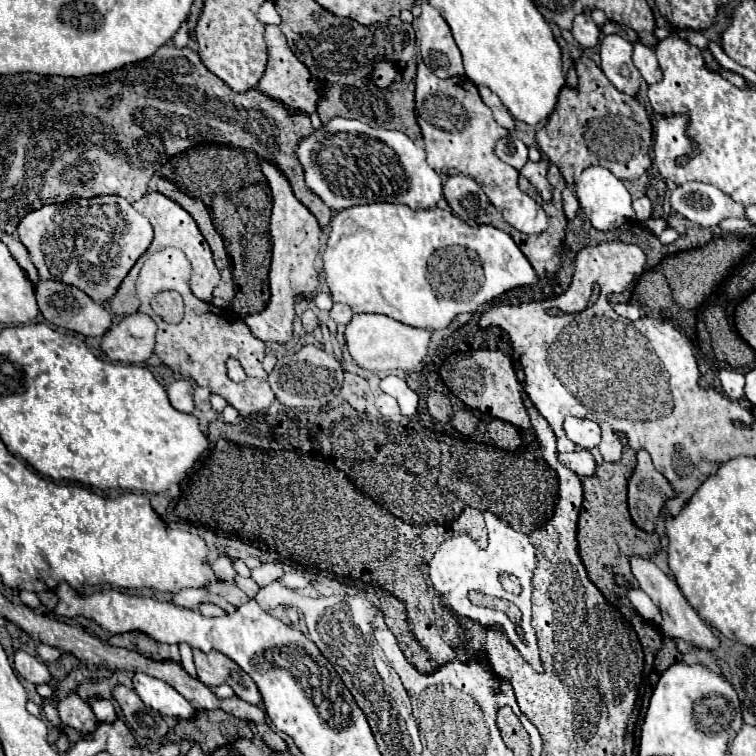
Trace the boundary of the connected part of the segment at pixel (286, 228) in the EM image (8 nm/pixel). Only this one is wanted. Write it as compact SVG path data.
M261 160L261 170L273 192L273 212L271 212L271 240L273 258L269 268L269 290L271 298L263 312L245 316L243 322L249 326L251 334L263 342L289 344L293 340L293 320L295 320L295 298L315 294L319 280L315 260L321 248L321 226L317 218L295 198L289 180L279 170L277 164Z

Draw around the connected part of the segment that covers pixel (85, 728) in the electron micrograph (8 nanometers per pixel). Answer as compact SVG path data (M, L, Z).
M76 692L61 700L57 705L57 711L63 724L73 728L75 732L89 734L97 728L98 720L91 707Z

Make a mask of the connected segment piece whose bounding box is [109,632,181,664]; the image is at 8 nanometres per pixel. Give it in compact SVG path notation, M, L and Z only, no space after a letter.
M127 632L127 634L115 634L109 638L111 646L119 646L119 648L127 648L127 650L137 650L139 654L163 662L163 660L171 660L181 664L181 656L179 656L179 648L177 646L169 646L169 644L159 644L155 640L151 640L147 634L143 632Z

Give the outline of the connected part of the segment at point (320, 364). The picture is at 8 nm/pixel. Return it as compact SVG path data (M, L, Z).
M307 344L297 352L287 352L277 360L273 372L269 374L269 384L277 396L277 400L291 408L319 408L329 404L343 386L343 368L339 360L327 354L323 348L315 344Z

